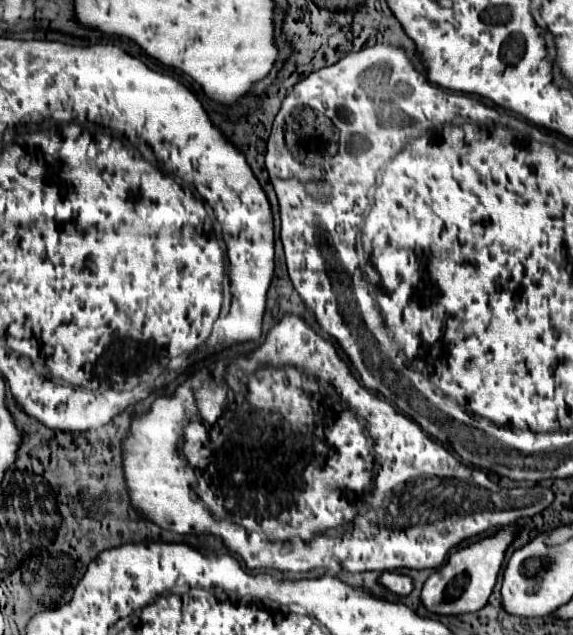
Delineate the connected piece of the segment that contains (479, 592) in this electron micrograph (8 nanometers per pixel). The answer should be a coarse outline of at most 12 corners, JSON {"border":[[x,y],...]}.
{"border":[[518,529],[450,553],[420,593],[426,611],[482,609]]}

